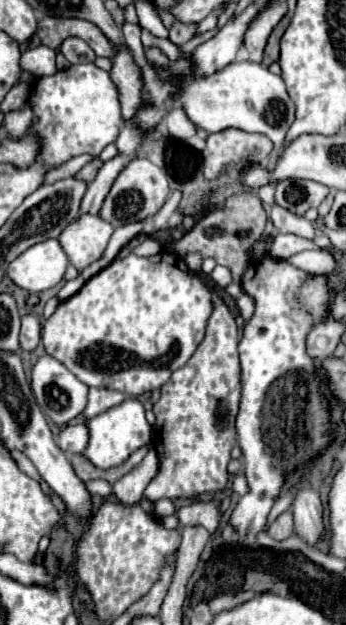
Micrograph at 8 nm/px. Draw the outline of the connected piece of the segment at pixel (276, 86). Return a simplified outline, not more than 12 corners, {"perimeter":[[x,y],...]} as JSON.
{"perimeter":[[141,29],[195,127],[263,133],[295,119],[285,81],[253,61],[201,75],[193,55]]}

